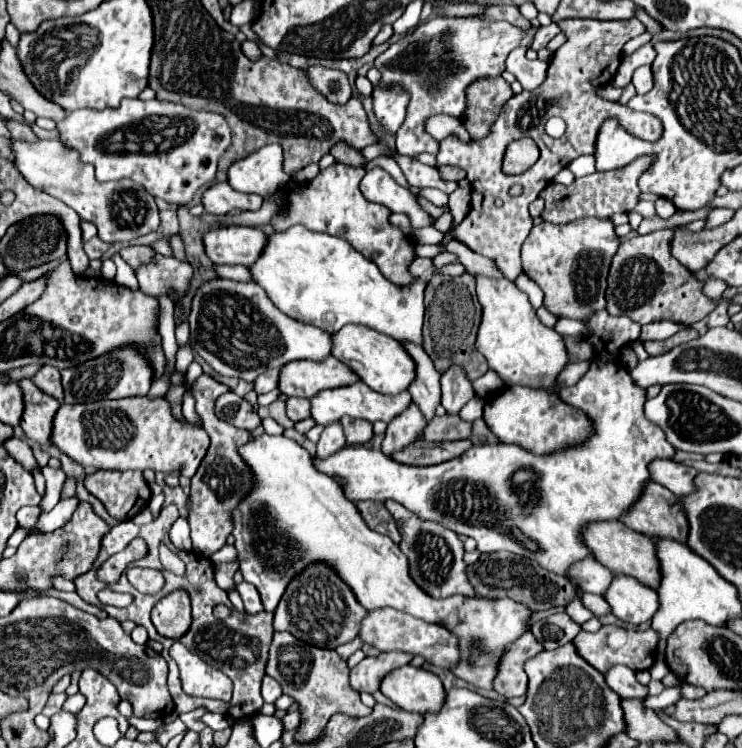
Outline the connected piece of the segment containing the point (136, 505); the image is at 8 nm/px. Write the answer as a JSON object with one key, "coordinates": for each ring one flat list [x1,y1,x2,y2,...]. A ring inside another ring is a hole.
{"coordinates":[[100,470,84,478,84,486,94,494,116,520,128,520,150,500,150,488,138,470]]}

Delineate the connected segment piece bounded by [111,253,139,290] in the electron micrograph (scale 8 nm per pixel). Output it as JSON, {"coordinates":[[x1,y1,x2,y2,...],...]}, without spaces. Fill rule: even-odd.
{"coordinates":[[118,253,114,254,111,259,115,263,117,269,116,276,114,278,115,282,121,286,130,288,131,290,137,290,139,288,138,281,131,267]]}

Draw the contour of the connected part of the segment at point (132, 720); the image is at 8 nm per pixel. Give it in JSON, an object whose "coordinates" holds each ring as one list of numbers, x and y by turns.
{"coordinates":[[130,716,130,718,128,718,128,724,130,724,130,726,134,726,136,730,140,730,140,732,144,732,144,730,154,732,156,728,160,728,160,726,162,726,162,720,154,720,154,718,136,718,136,716]]}

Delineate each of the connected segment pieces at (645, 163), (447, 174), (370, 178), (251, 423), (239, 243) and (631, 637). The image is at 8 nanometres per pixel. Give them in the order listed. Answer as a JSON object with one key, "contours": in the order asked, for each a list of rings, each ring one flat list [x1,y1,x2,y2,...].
{"contours":[[[638,158,630,162,626,168,612,170,612,172,596,172,584,178,576,178,574,184,564,186,564,184,548,184,542,192,540,198,544,200,544,210,542,210,542,220,552,222,552,224,566,224,574,222,578,218,610,218,612,214,618,212,632,212,634,206,638,204,640,188,638,188,638,176,650,166,650,158]],[[440,166,438,170,440,170,440,176,442,176,444,180,454,180,454,182,458,182,458,180,464,178,462,168,458,168,458,166]],[[372,168,366,172,366,176,360,182,360,190,362,194,370,200,370,202,378,202,384,204,386,208,390,208,392,212,404,212,410,216,412,226,414,228,424,228,424,226,432,226,432,218,418,206,416,196,400,186,386,170,382,168]],[[226,392,226,394,218,396,214,410,222,422,228,422,236,428,244,428,244,430,252,432,256,426,260,426,256,408,250,406,244,398,236,396,234,392]],[[218,226,202,236,206,256,214,264,252,266,266,246,266,234,250,226]],[[602,626,598,632,580,632,574,638,576,650,578,654,592,664,596,670,600,670,602,674,612,668,614,664,624,664,628,668,632,668,634,672,638,670,648,670,654,662,652,656,656,652,658,646,658,632,652,632,652,628,638,632,638,630,626,630,626,628,618,628,618,626]]]}

